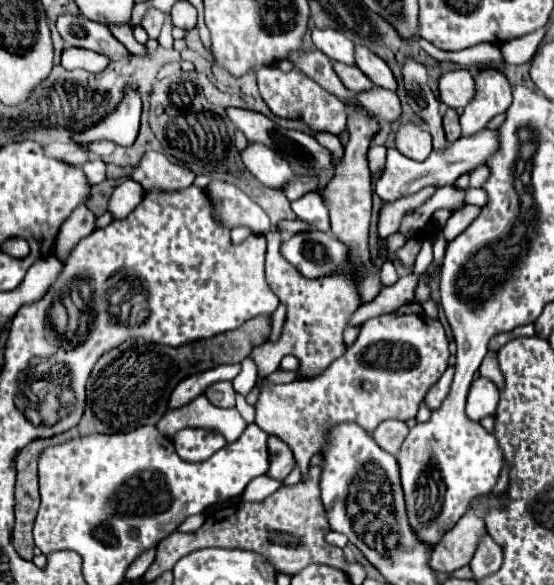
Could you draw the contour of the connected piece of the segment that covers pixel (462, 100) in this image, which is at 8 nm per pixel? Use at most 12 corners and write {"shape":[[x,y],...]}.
{"shape":[[466,69],[440,77],[440,99],[462,109],[474,97]]}

